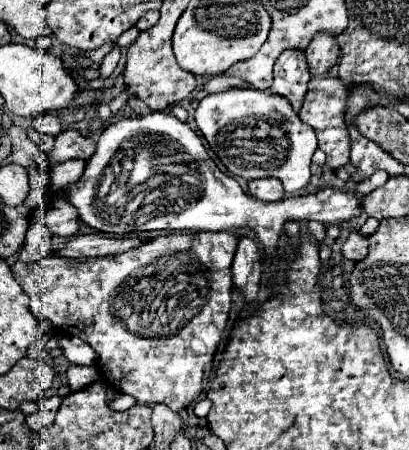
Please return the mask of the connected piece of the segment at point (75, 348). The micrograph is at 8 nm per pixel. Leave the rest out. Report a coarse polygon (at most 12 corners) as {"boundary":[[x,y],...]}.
{"boundary":[[60,337],[58,347],[74,365],[96,365],[84,339]]}

